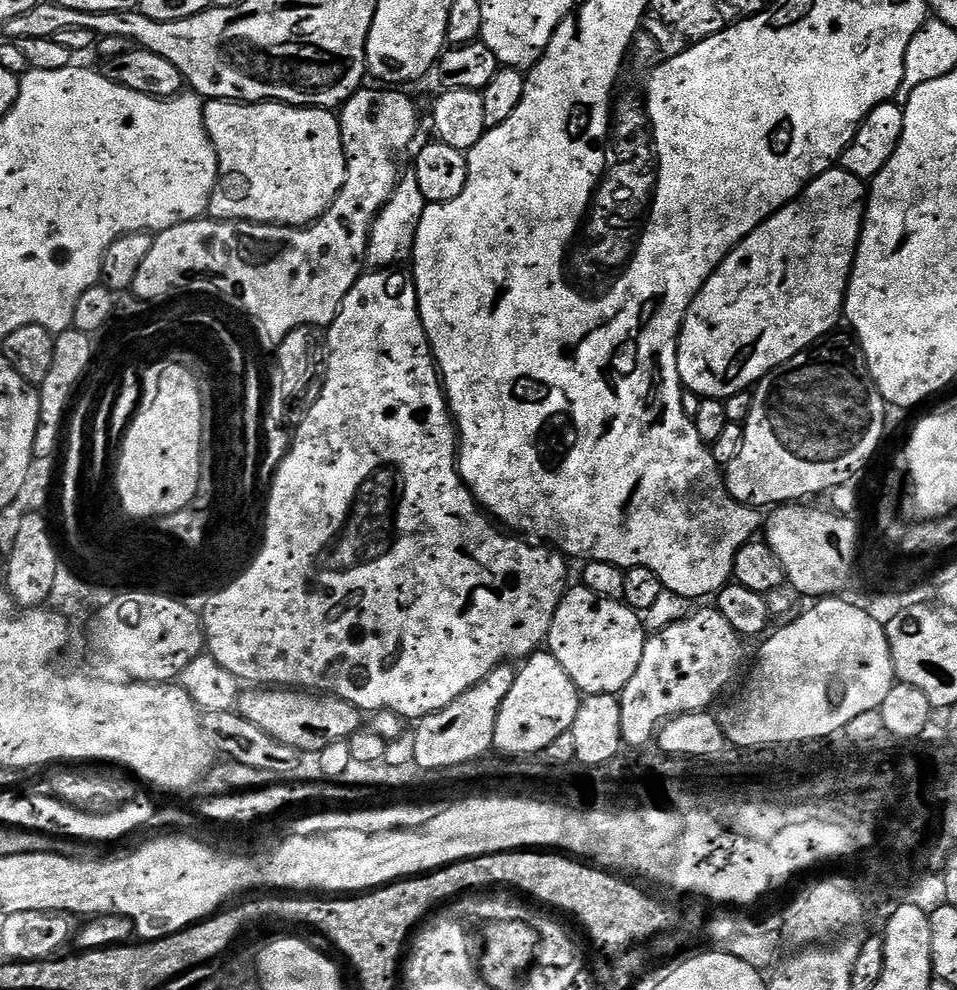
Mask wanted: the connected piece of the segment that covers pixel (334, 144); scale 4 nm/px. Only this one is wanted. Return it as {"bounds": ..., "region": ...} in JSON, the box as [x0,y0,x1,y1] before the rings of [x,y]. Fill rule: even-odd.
{"bounds":[204,100,348,228],"region":[[[208,100],[204,106],[204,121],[210,134],[210,142],[214,142],[218,154],[218,176],[214,186],[214,194],[210,194],[207,215],[214,220],[235,220],[245,224],[281,224],[287,228],[303,228],[306,224],[314,224],[326,214],[328,207],[336,200],[338,190],[346,182],[348,160],[344,156],[344,147],[340,137],[340,121],[335,111],[326,108],[302,108],[295,104],[280,104],[277,100],[269,100],[258,104],[237,102],[235,100]]]}

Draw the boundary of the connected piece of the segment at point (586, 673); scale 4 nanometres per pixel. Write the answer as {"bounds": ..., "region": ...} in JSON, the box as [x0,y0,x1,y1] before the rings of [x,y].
{"bounds":[547,587,646,697],"region":[[[569,587],[565,591],[558,610],[554,610],[554,622],[550,622],[547,651],[570,674],[576,691],[584,696],[610,694],[619,697],[621,690],[634,678],[638,662],[642,662],[642,650],[646,639],[646,624],[641,613],[628,607],[623,600],[598,598],[589,588]]]}

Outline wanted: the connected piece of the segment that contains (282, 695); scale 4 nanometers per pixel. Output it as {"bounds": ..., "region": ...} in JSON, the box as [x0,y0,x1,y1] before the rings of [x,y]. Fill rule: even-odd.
{"bounds":[238,686,366,754],"region":[[[256,686],[240,693],[238,711],[254,726],[266,730],[270,738],[294,746],[301,754],[319,754],[331,743],[347,741],[366,720],[365,713],[337,696],[313,694],[308,690],[289,690],[283,686]]]}

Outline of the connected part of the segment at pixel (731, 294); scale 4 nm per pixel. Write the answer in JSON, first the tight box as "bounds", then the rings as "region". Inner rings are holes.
{"bounds":[676,166,866,400],"region":[[[833,166],[830,171],[823,172],[817,180],[812,180],[804,188],[796,199],[791,200],[782,210],[763,220],[739,246],[727,256],[723,262],[712,272],[712,277],[705,282],[702,290],[690,302],[690,306],[684,315],[684,321],[680,327],[680,338],[676,342],[678,354],[678,374],[680,383],[687,391],[705,400],[722,400],[747,392],[753,386],[760,383],[763,376],[776,368],[781,368],[790,358],[797,356],[802,350],[806,350],[811,344],[817,343],[829,335],[828,332],[839,320],[842,320],[844,310],[844,298],[848,295],[848,279],[852,277],[852,264],[856,261],[856,247],[860,241],[860,232],[864,228],[864,210],[866,207],[866,184],[854,174],[850,174],[844,168]]]}

